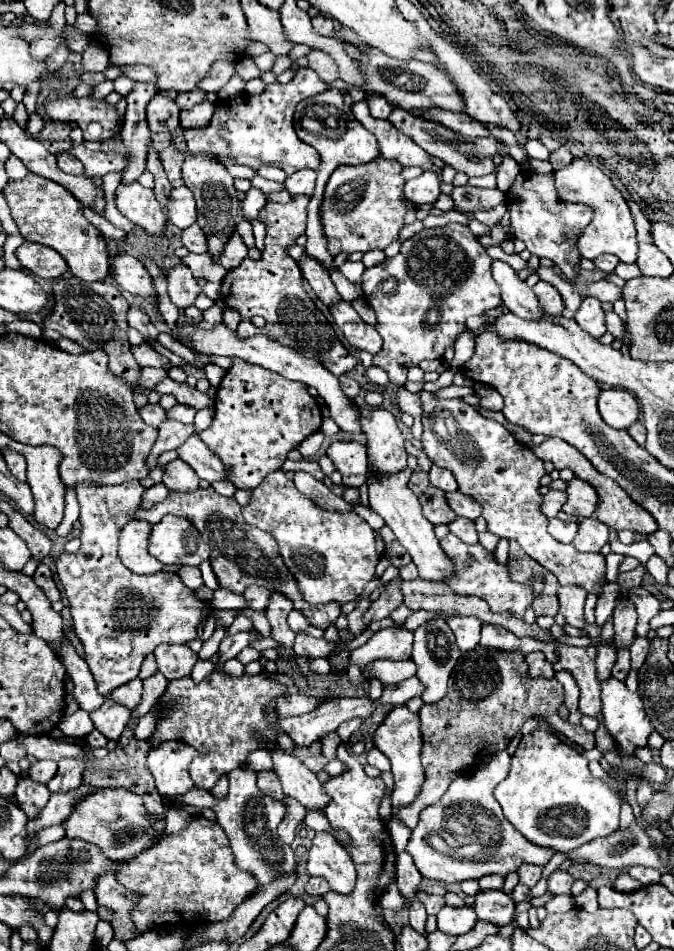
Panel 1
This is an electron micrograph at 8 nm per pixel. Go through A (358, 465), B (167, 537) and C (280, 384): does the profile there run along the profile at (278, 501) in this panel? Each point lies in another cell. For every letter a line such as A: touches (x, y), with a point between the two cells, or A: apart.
A: apart
B: apart
C: touches (265, 478)

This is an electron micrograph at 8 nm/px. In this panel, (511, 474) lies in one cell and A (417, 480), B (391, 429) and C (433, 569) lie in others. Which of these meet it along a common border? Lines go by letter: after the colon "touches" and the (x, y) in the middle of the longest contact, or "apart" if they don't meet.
A: touches (428, 456)
B: apart
C: apart

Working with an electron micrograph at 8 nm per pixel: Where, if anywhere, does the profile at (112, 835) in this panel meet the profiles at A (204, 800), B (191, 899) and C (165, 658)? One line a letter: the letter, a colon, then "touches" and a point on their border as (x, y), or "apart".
A: apart
B: touches (138, 854)
C: apart

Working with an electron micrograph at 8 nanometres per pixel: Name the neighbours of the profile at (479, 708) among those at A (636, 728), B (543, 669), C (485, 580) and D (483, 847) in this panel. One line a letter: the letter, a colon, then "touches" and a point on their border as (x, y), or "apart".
A: apart
B: touches (534, 677)
C: apart
D: touches (452, 782)

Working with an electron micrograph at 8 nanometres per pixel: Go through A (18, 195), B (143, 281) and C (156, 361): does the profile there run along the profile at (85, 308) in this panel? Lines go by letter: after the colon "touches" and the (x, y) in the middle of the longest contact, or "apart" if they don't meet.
A: touches (84, 280)
B: touches (114, 284)
C: touches (134, 357)

